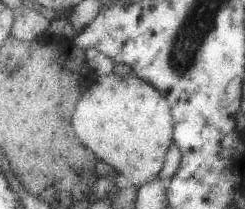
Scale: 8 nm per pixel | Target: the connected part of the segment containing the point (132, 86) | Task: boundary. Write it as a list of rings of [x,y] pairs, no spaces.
[[[134,72],[128,76],[112,73],[98,77],[91,90],[92,92],[84,94],[76,110],[76,132],[80,138],[84,138],[84,144],[94,150],[100,159],[119,171],[124,182],[141,188],[160,178],[167,165],[168,154],[176,143],[176,120],[172,103],[156,86],[152,86],[148,80],[140,78],[140,75]]]

